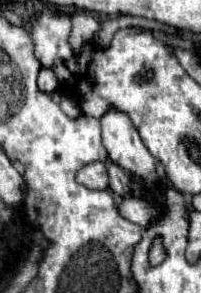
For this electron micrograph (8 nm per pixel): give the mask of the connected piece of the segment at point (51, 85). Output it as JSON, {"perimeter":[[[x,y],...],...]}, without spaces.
{"perimeter":[[[40,69],[38,85],[40,85],[42,93],[54,93],[58,89],[58,81],[56,81],[54,71],[52,69]]]}

